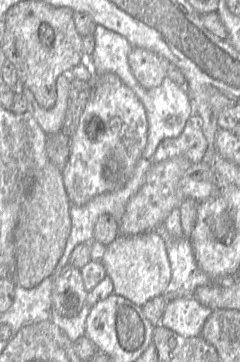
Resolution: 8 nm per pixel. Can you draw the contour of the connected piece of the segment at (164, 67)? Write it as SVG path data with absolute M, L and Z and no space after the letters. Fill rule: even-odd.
M133 47L128 55L128 63L134 77L146 89L160 86L171 65L159 54L139 47Z

